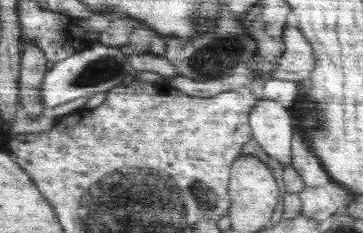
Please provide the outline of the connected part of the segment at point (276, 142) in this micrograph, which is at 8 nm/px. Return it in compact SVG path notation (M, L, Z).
M259 99L250 115L253 139L272 157L280 169L292 165L291 109L272 101Z

